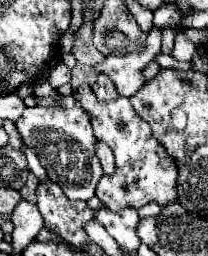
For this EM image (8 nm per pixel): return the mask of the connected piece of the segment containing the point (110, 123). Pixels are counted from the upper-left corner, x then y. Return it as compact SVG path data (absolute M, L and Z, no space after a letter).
M87 84L77 90L77 98L79 104L93 116L95 138L113 150L117 162L115 172L111 176L103 176L95 190L95 196L103 202L103 206L117 212L123 208L139 210L149 202L157 202L161 208L177 202L177 162L153 138L151 126L137 116L131 102L127 98L117 98L113 104L101 104Z

